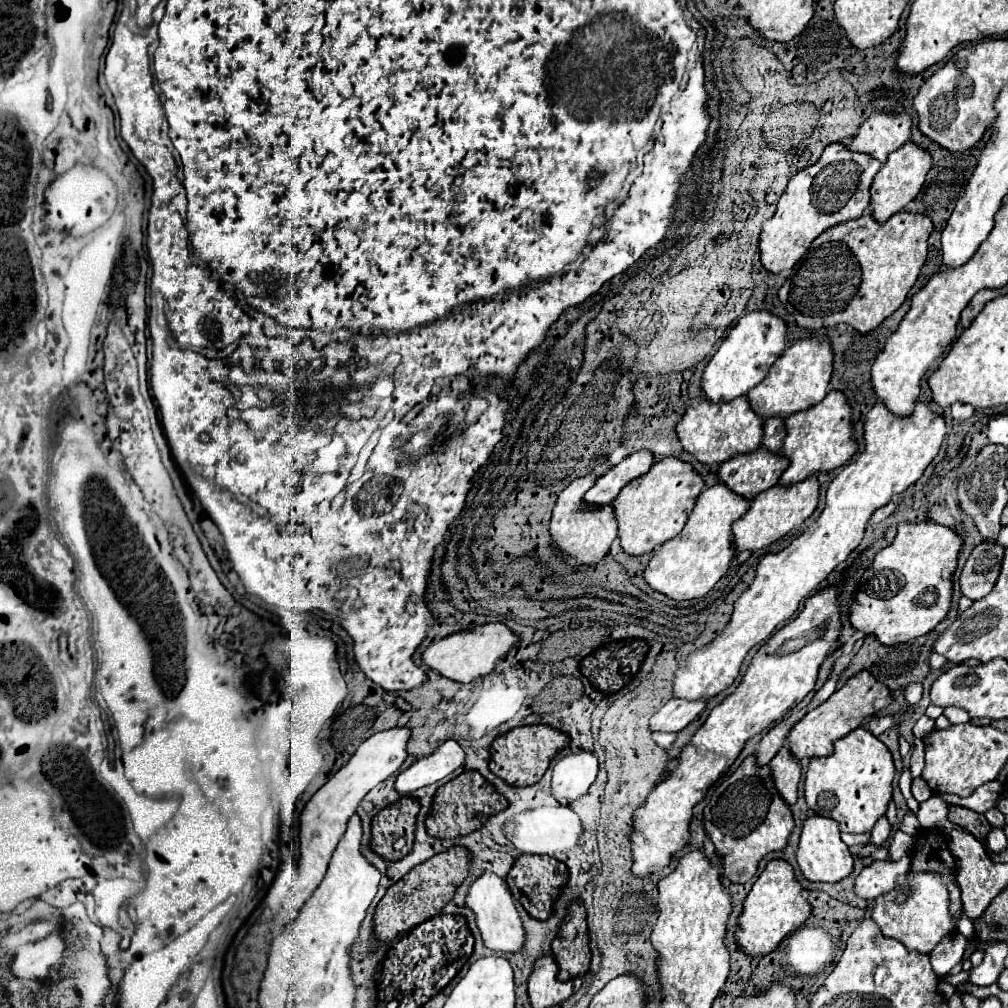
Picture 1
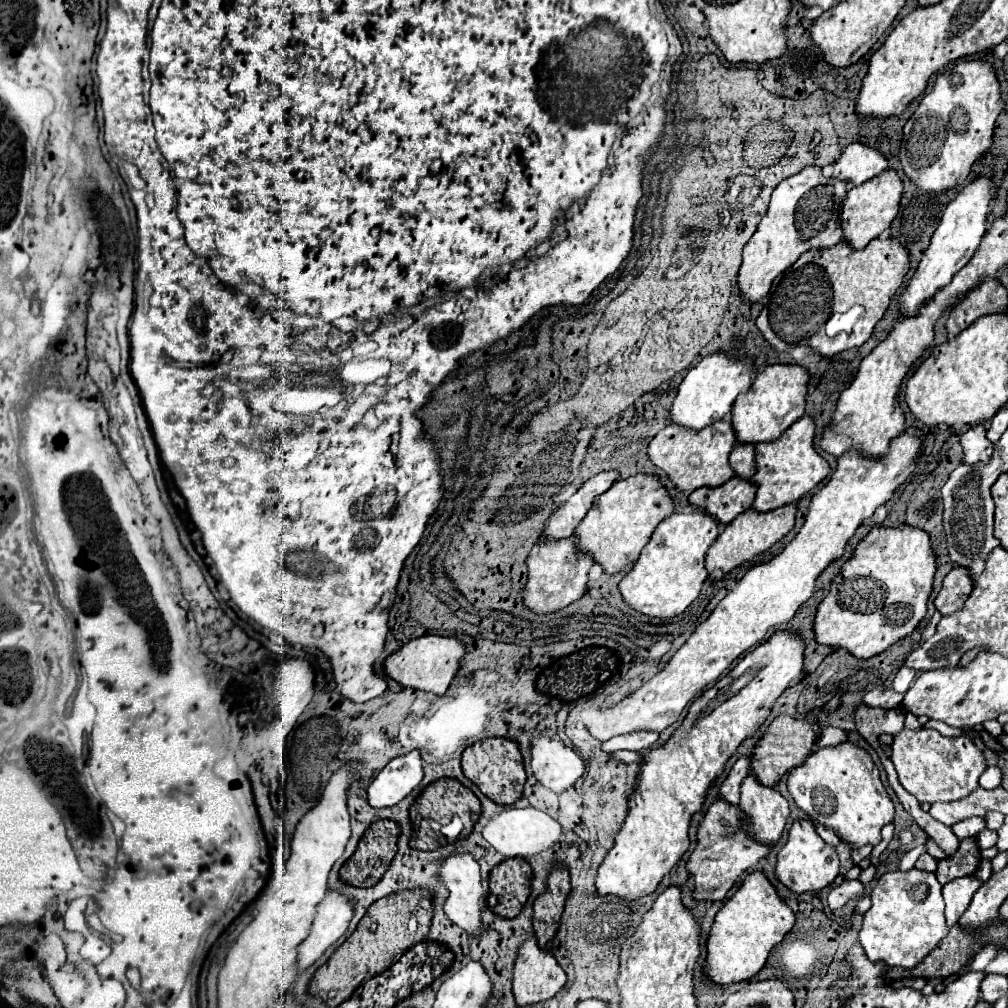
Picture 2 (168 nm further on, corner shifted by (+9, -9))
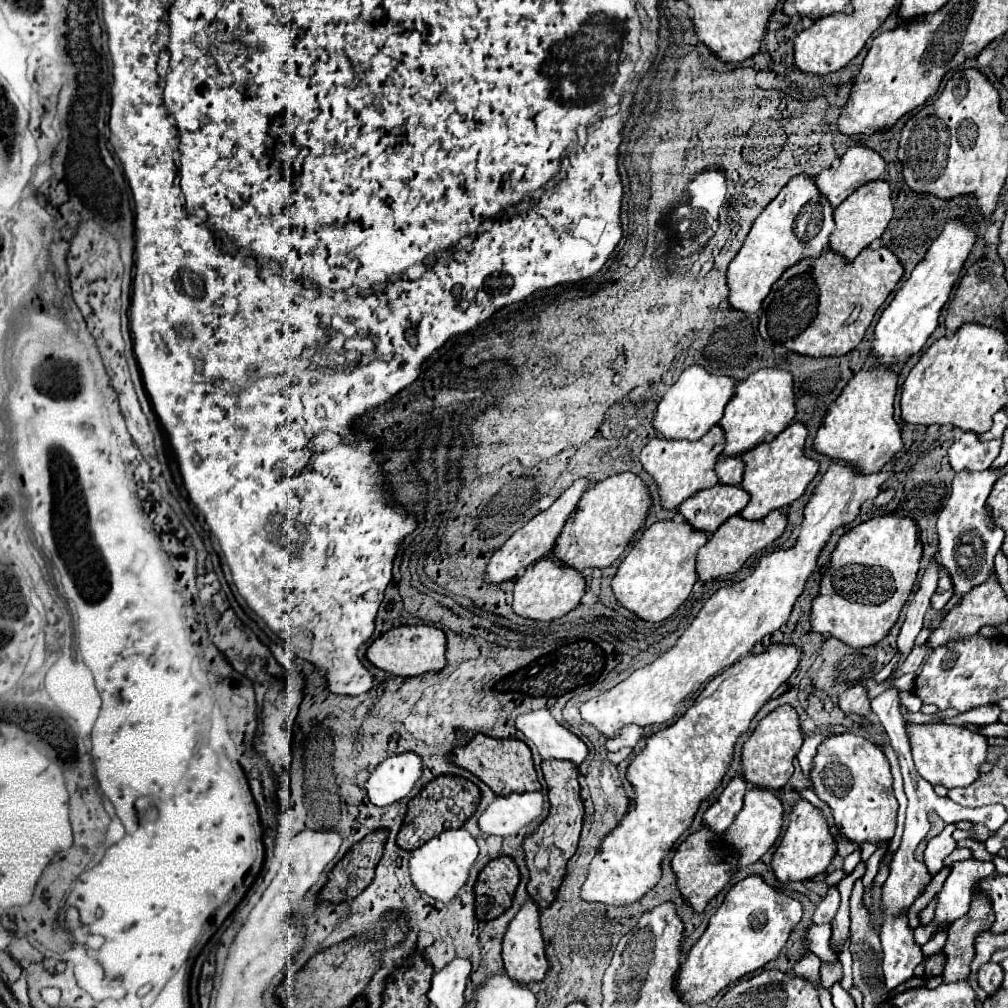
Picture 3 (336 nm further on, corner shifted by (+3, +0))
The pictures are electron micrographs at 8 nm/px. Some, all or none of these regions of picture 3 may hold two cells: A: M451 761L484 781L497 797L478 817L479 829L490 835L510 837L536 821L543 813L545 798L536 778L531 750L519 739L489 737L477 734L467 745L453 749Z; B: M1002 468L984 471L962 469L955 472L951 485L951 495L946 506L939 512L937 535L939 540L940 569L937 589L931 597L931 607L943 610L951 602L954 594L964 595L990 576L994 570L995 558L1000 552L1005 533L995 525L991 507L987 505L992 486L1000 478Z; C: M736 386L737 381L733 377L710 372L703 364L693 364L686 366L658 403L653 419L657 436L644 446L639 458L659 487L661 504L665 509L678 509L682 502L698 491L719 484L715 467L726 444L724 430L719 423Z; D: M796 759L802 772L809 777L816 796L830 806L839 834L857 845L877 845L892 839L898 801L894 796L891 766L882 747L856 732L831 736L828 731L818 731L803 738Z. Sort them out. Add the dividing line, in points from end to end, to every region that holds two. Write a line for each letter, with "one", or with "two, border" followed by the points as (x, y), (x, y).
A: two, border (539, 790), (514, 792), (505, 796), (497, 796)
B: two, border (942, 569), (944, 568), (949, 573), (955, 593)
C: two, border (718, 424), (714, 424), (702, 436), (693, 441), (657, 436)
D: two, border (830, 736), (817, 747), (808, 769), (809, 776)

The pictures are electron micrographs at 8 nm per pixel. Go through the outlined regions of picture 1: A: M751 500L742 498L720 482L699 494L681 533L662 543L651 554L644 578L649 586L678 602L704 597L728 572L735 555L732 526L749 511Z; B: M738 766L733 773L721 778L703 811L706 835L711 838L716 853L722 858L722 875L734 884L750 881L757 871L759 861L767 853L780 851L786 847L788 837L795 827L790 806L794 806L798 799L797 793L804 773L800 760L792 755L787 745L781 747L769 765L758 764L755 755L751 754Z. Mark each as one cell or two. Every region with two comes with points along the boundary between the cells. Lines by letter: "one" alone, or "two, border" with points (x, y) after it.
A: one
B: two, border (769, 765), (776, 791), (790, 805)

